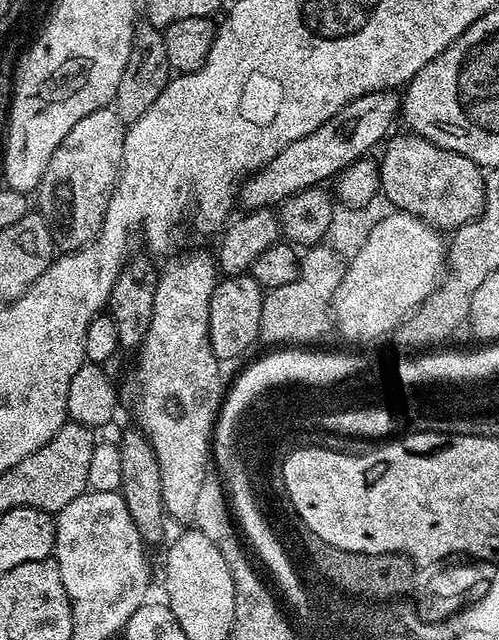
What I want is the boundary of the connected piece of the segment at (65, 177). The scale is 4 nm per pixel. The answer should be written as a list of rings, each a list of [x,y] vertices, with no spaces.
[[[111,107],[100,108],[94,114],[86,114],[86,118],[82,118],[82,122],[78,122],[78,126],[74,126],[74,130],[70,130],[70,134],[66,134],[66,138],[62,138],[62,142],[58,146],[58,150],[54,150],[54,154],[50,158],[50,162],[46,162],[46,170],[40,179],[40,186],[34,193],[34,200],[36,199],[38,211],[43,216],[44,221],[47,222],[48,228],[52,231],[52,243],[61,253],[67,254],[70,252],[77,252],[79,248],[95,240],[97,234],[100,232],[100,227],[104,224],[104,215],[108,213],[108,202],[110,193],[113,191],[114,185],[118,180],[118,173],[121,171],[124,163],[124,134],[126,125],[116,116],[116,113]]]

